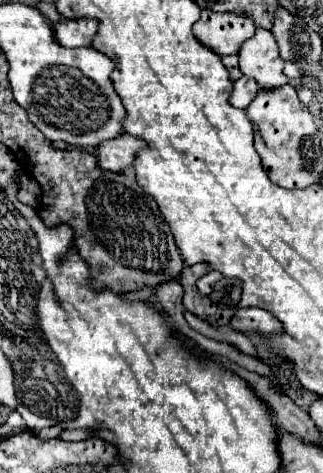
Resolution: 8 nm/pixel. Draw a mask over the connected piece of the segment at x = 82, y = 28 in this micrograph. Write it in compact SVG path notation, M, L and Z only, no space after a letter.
M79 18L79 20L61 20L57 24L53 24L53 36L57 42L61 42L61 46L65 48L77 48L77 46L91 46L93 36L97 32L97 20L87 20L87 18Z

